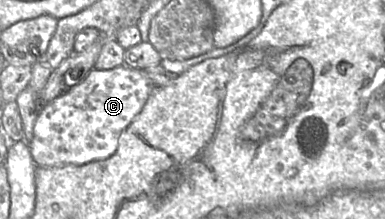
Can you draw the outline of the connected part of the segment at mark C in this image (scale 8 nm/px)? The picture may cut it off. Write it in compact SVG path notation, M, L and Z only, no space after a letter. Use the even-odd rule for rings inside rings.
M122 65L112 69L93 68L77 85L51 102L41 104L28 146L37 166L83 165L110 157L123 131L140 113L153 82L143 69Z

